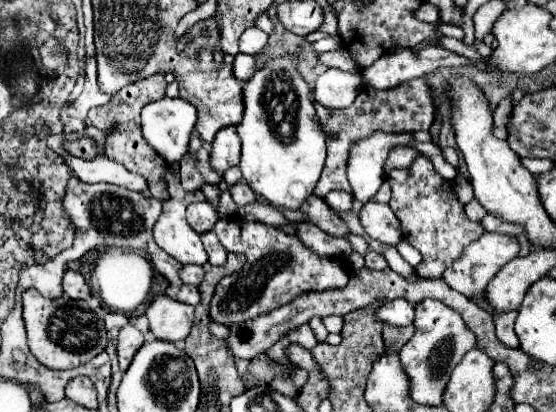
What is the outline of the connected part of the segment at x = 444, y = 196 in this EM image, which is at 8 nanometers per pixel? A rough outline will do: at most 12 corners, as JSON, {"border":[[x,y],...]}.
{"border":[[427,156],[389,172],[389,206],[441,278],[485,234]]}

